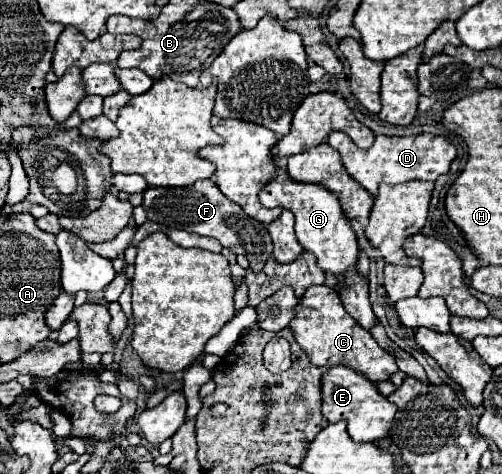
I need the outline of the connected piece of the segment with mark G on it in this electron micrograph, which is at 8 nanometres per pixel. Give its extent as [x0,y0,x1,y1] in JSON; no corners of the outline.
[260,163,358,287]

